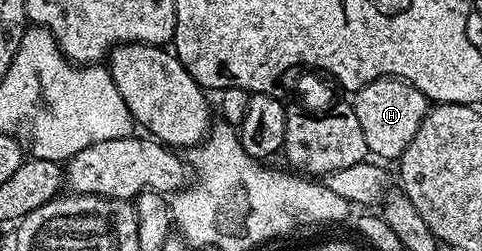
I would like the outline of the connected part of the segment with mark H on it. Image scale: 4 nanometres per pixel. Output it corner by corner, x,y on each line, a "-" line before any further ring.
397,77
377,79
353,92
352,106
356,121
360,121
360,129
364,132
367,152
371,156
379,155
374,156
379,160
397,160
402,156
412,137
416,137
428,112
426,95
405,79

